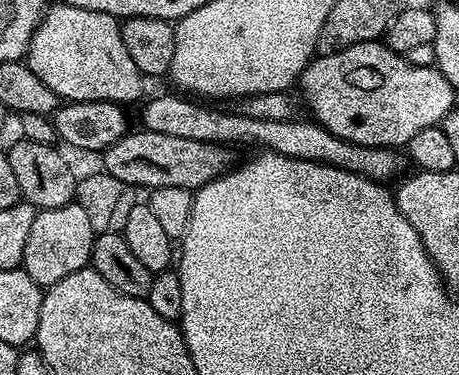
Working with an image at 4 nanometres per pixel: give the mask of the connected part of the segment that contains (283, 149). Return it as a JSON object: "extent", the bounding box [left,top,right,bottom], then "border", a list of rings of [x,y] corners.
{"extent":[142,93,404,183],"border":[[[167,93],[160,101],[149,102],[143,109],[142,128],[156,130],[161,135],[177,135],[177,139],[211,141],[215,145],[228,147],[234,146],[234,141],[240,141],[243,145],[259,145],[255,147],[262,147],[274,155],[285,155],[289,159],[305,159],[308,163],[317,165],[335,165],[345,173],[356,173],[376,183],[391,180],[394,182],[404,172],[402,171],[404,158],[402,156],[399,158],[394,148],[373,149],[370,145],[346,141],[330,133],[324,125],[314,119],[306,119],[307,121],[253,119],[246,117],[241,111],[226,113],[223,109],[206,109],[203,106],[206,104],[183,97],[174,97],[173,94]]]}

